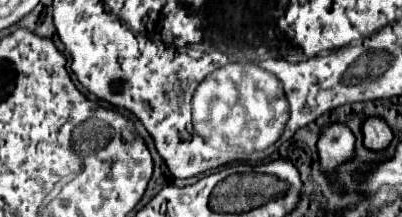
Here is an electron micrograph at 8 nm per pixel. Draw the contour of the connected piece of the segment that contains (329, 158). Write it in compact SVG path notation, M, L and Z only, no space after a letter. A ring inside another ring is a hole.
M332 122L326 124L320 130L320 138L318 138L318 156L320 156L320 164L328 174L334 174L336 168L352 158L354 154L354 134L346 124L340 122Z

